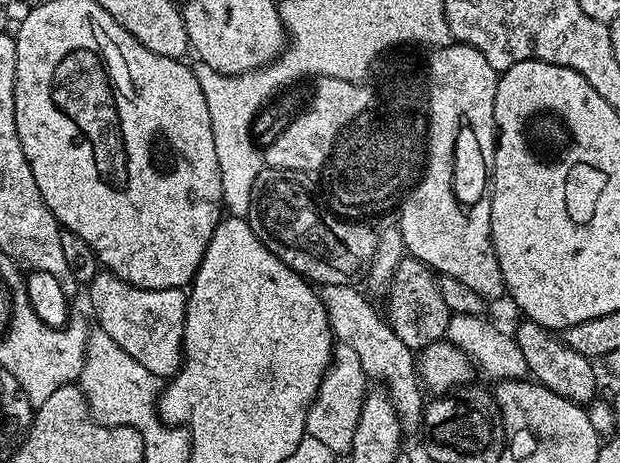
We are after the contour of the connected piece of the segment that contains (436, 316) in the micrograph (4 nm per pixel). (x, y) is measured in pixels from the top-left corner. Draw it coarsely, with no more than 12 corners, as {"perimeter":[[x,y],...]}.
{"perimeter":[[402,258],[388,322],[404,345],[445,340],[452,312],[438,275]]}

